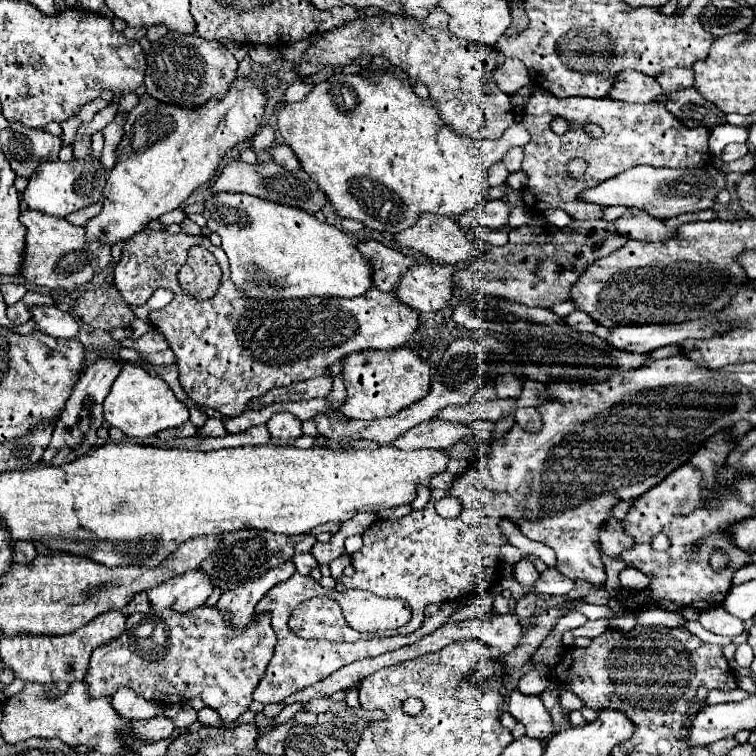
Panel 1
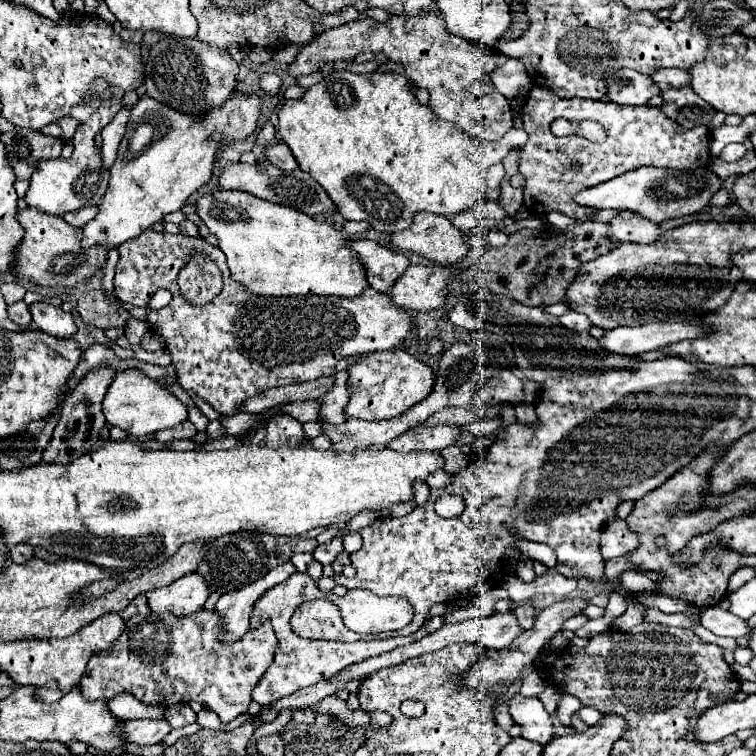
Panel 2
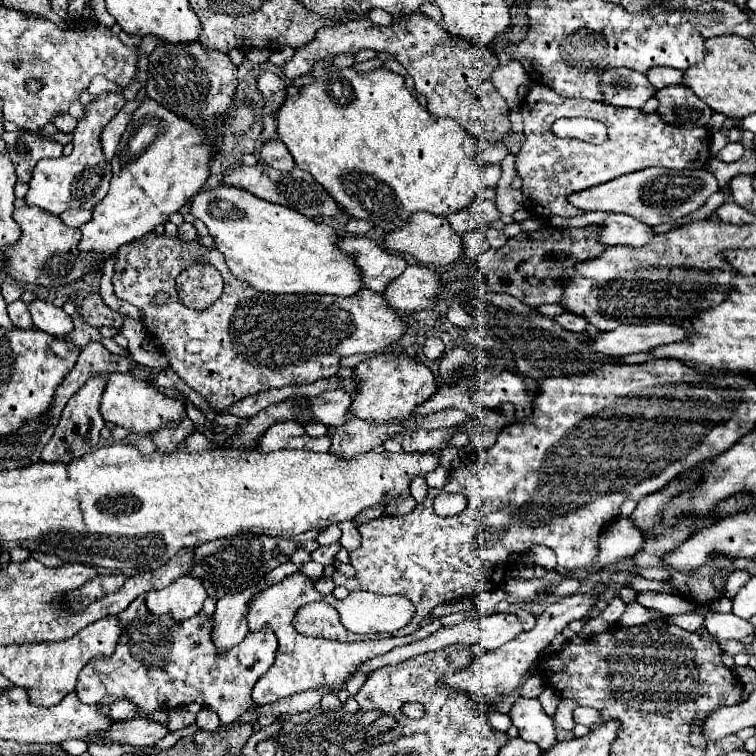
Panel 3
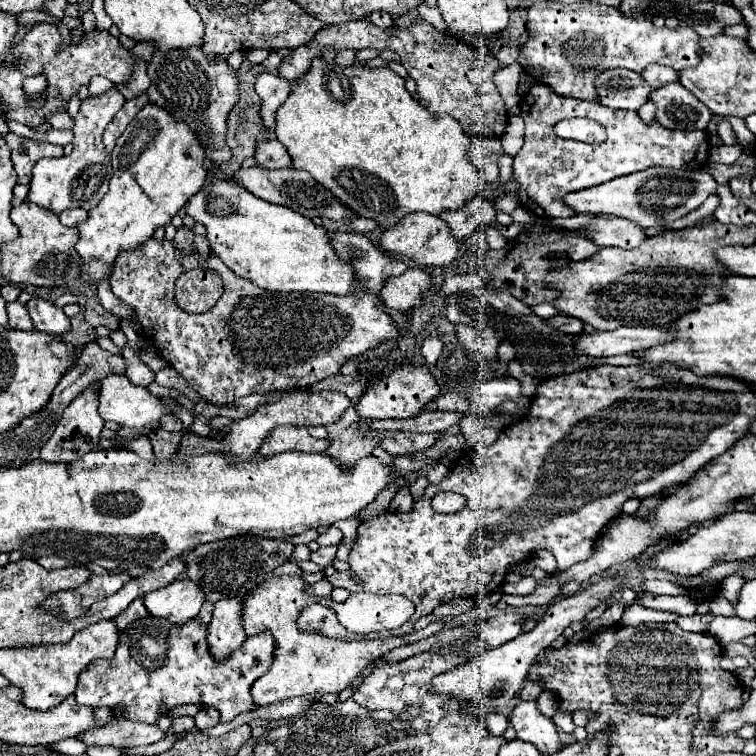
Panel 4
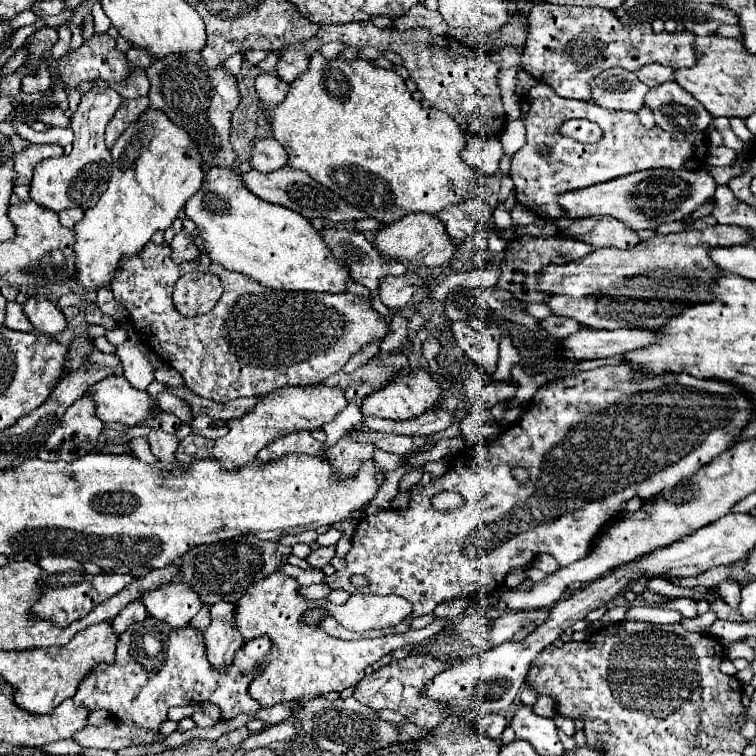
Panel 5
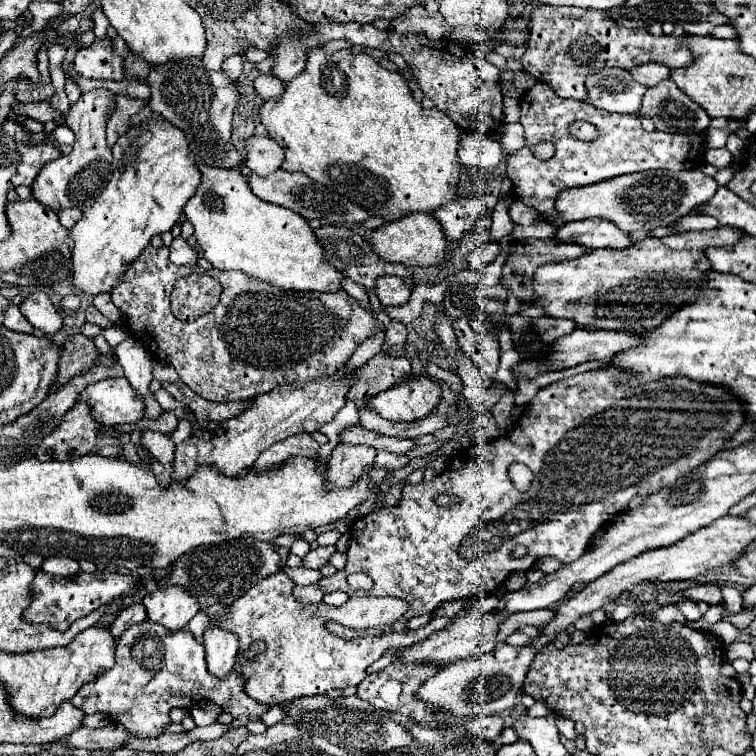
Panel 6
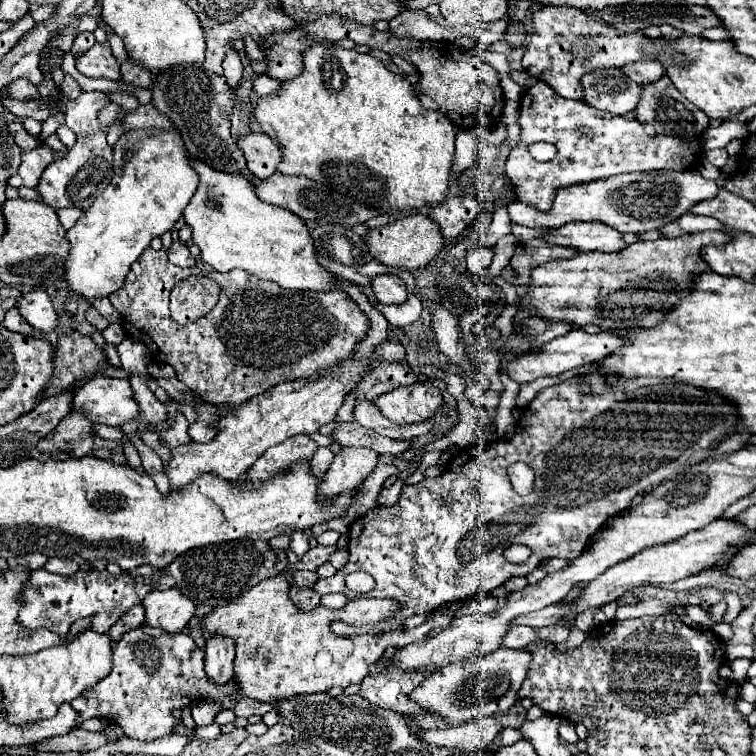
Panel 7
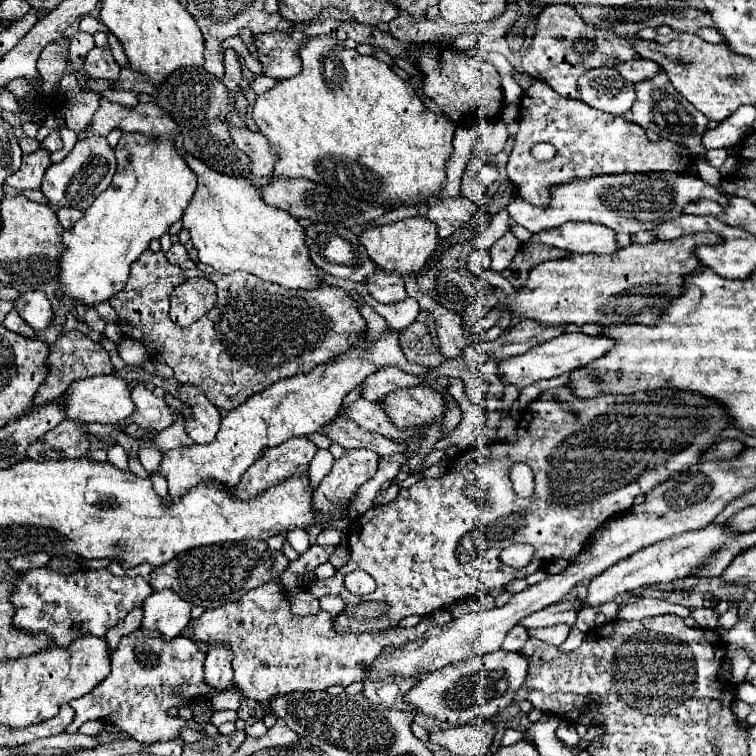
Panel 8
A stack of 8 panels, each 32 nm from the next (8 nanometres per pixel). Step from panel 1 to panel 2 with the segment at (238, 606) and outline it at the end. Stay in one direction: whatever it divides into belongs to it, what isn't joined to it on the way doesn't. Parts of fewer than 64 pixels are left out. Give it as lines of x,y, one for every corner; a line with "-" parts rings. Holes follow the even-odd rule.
292,562
280,564
278,568
270,570
266,576
260,580
236,590
236,592
226,592
220,596
216,602
216,612
220,614
222,626
224,626
224,640
232,642
238,640
248,628
250,628
250,614
254,610
256,600
272,586
284,582
288,576
296,572
296,566

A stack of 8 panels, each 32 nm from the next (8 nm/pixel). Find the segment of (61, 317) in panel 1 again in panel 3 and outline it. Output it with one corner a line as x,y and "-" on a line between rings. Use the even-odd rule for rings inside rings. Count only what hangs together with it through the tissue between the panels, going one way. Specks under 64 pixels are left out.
34,300
28,304
28,310
32,314
34,326
46,334
52,334
56,338
64,338
74,330
72,318
62,308
56,308
50,302

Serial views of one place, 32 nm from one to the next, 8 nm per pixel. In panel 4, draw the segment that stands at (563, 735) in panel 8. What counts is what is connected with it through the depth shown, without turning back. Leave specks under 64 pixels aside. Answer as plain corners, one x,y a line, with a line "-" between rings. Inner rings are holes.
558,708
556,714
552,716
552,720
554,720
554,724
556,724
560,730
564,730
564,732
574,732
574,722
572,722
570,710

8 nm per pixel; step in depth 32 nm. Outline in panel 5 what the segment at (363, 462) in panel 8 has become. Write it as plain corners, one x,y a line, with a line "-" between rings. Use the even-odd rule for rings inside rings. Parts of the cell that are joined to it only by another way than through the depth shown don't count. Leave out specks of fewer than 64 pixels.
346,434
326,450
326,458
336,468
338,476
354,476
362,460
370,460
374,454
372,442
358,442
348,438

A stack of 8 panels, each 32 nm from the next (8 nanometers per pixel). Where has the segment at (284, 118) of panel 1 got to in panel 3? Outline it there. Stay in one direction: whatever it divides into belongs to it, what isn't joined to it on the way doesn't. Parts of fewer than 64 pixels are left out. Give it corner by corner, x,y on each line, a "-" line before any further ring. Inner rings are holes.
320,62
312,70
312,76
316,78
312,84
302,86
298,96
286,98
280,106
276,134
288,146
296,166
310,172
348,218
370,220
374,222
374,228
392,232
404,228
408,218
420,210
440,216
454,214
468,208
486,190
484,166
480,162
494,164
508,154
504,140
488,146
484,154
478,154
476,138
468,136
454,120
436,118
428,108
420,106
400,74
388,70
362,74
352,68
328,68

